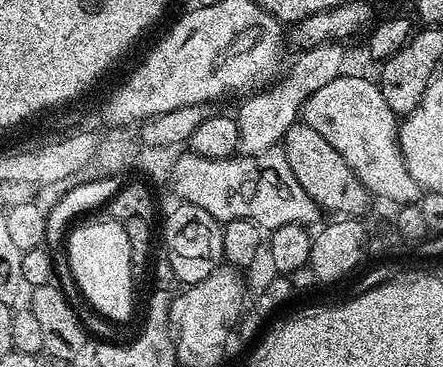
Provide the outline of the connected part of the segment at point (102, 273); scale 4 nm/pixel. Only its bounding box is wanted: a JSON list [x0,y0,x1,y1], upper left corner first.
[67,217,135,325]

